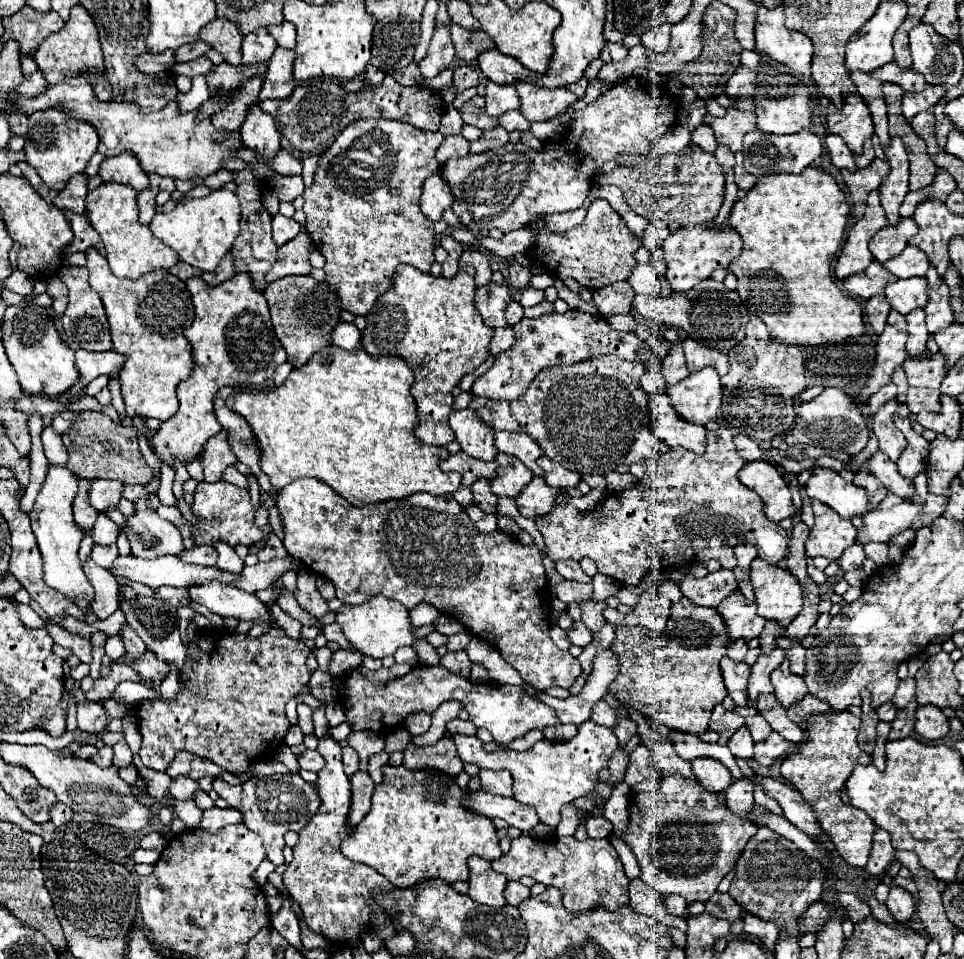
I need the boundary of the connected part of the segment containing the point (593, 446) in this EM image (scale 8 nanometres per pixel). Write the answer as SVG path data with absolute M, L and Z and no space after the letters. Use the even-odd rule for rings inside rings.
M598 356L588 362L578 362L572 366L556 366L542 370L526 394L518 400L488 400L484 408L478 410L478 416L494 426L494 430L512 430L530 434L544 450L544 454L564 466L566 470L578 474L608 474L614 472L620 464L630 466L634 462L646 462L660 458L670 450L664 442L658 442L650 430L650 408L648 394L640 386L644 374L642 362L626 362L614 356Z

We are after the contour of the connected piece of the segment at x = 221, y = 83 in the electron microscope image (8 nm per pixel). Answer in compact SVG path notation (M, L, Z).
M222 62L220 66L214 68L212 74L206 76L210 92L218 92L218 90L234 90L238 88L242 82L246 82L250 76L264 76L266 74L268 64L262 62L262 66L228 66L228 62Z

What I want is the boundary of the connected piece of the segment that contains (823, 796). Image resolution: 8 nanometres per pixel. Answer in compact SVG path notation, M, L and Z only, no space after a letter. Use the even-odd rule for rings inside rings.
M848 710L814 714L808 720L807 729L809 742L806 742L803 749L784 758L780 774L814 808L818 824L830 836L830 840L834 842L840 856L848 864L864 868L870 858L872 836L878 826L874 826L874 822L870 822L870 816L866 816L864 810L854 810L854 806L846 806L840 800L840 792L842 792L848 776L852 774L854 766L872 764L872 756L866 754L864 750L860 750L858 740L856 740L858 730L860 730L860 718Z

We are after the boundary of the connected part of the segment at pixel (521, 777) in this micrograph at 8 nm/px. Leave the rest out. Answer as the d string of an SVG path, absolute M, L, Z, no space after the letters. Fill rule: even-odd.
M592 720L584 722L578 728L578 734L570 742L540 740L534 744L533 749L524 752L515 750L486 752L484 744L476 736L456 734L451 738L464 762L472 762L480 768L510 770L513 778L513 798L522 804L534 806L540 822L552 828L558 826L560 810L564 804L580 796L594 798L594 790L598 786L598 772L602 768L608 768L610 754L618 750L618 738L614 730L598 726Z

